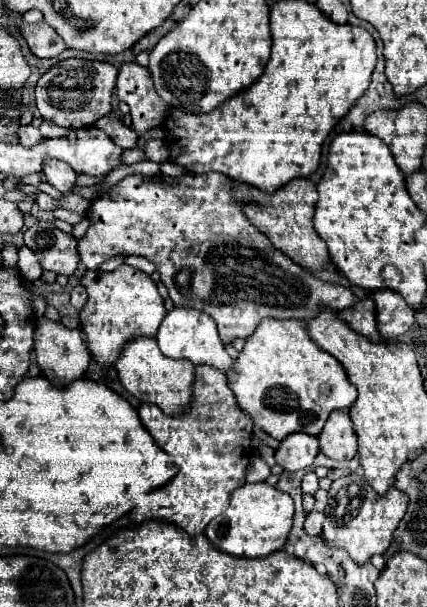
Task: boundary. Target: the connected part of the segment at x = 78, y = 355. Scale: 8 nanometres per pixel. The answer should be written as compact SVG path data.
M43 316L37 320L37 328L35 328L35 354L37 354L37 364L43 372L43 376L49 378L57 386L65 386L65 384L81 378L89 366L89 352L87 352L85 340L81 336L81 330L67 328L61 322L53 322Z

